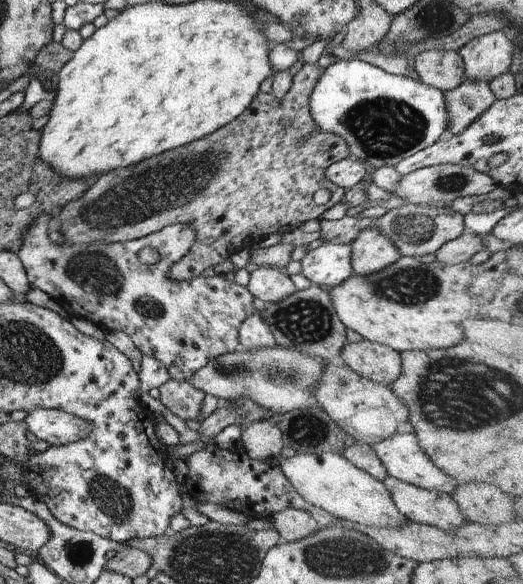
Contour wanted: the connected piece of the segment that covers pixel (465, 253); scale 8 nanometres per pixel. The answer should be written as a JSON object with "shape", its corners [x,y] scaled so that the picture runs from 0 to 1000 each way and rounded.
{"shape":[[[891,392],[876,408],[849,416],[834,430],[834,445],[851,454],[895,449],[908,433],[927,426],[922,406]]]}

